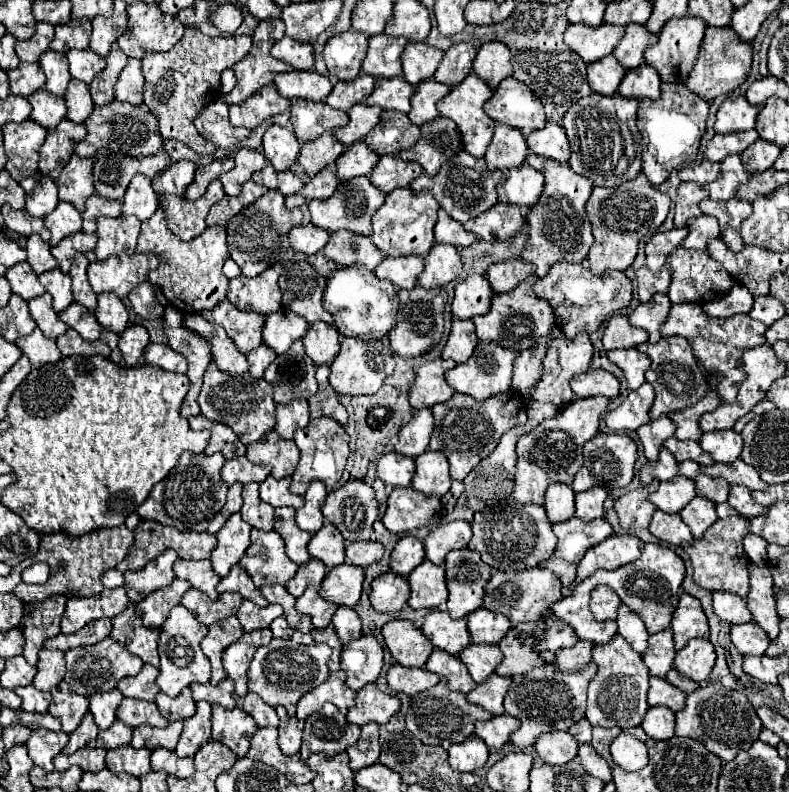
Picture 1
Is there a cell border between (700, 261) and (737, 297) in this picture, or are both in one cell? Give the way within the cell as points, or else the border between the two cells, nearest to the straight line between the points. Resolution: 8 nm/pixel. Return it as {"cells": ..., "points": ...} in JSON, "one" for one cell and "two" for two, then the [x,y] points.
{"cells":"two","points":[[702,304],[704,302],[717,300],[726,292],[729,292],[733,288],[734,282]]}

